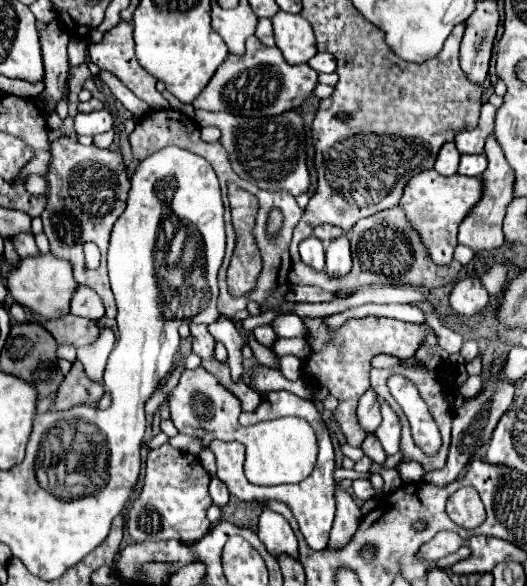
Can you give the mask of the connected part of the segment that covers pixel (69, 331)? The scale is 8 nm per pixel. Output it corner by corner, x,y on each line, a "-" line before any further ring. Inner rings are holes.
67,314
49,322
39,316
37,320
53,334
57,344
71,344
75,348
81,348
81,346
93,344
99,336
99,326
87,318
77,318
77,316

